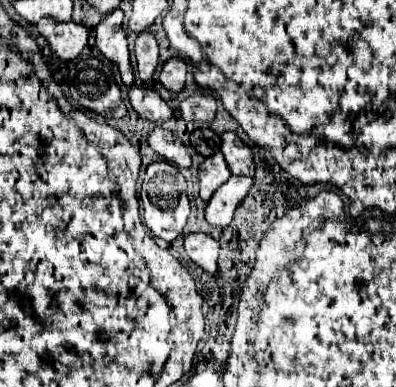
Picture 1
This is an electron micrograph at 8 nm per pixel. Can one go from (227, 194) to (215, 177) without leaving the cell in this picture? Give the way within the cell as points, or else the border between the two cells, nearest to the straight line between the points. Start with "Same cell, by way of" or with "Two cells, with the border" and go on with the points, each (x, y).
Two cells, with the border (206, 202), (211, 200), (215, 191), (219, 190), (219, 187), (222, 187), (223, 183), (226, 183), (232, 174)

